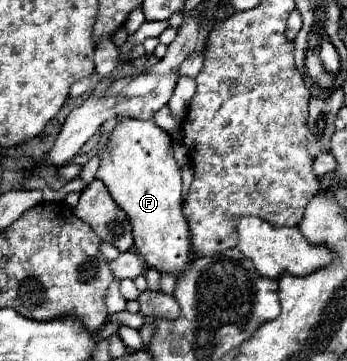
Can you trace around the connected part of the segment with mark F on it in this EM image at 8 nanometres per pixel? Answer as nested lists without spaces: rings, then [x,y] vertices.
[[[117,115],[117,127],[99,149],[101,165],[95,177],[105,183],[111,197],[129,215],[135,247],[149,267],[179,275],[193,259],[189,229],[181,213],[181,169],[173,159],[171,135],[155,125],[153,119],[137,121]]]

